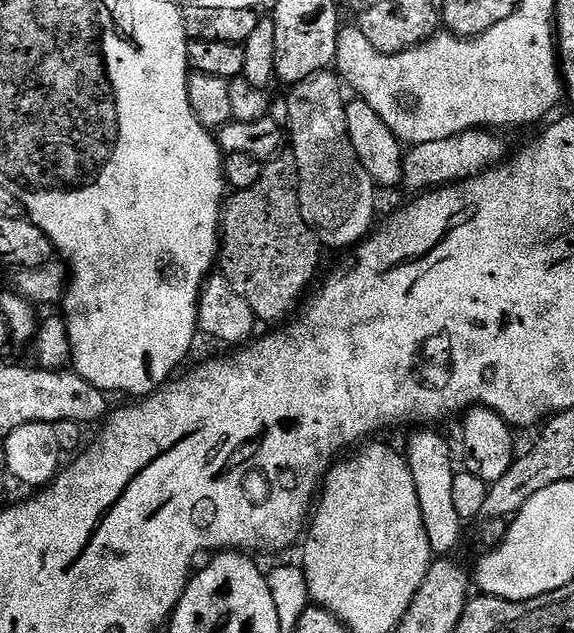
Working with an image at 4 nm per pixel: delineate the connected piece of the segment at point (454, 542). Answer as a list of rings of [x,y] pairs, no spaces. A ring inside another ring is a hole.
[[[416,430],[408,440],[406,459],[408,469],[414,478],[414,486],[418,490],[418,498],[422,506],[422,522],[426,526],[426,538],[430,542],[433,553],[452,554],[460,544],[460,527],[462,521],[458,510],[454,510],[454,478],[456,472],[452,468],[452,448],[448,440],[436,430]]]

